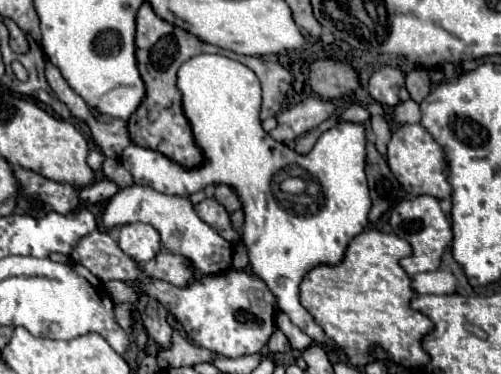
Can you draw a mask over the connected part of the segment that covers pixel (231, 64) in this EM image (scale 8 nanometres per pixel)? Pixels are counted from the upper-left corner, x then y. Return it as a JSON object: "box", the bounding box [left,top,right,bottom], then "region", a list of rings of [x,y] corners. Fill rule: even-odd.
{"box":[122,53,372,353],"region":[[[200,53],[186,61],[186,65],[178,69],[178,91],[182,93],[186,119],[194,129],[194,141],[198,141],[198,149],[206,153],[206,165],[202,165],[202,169],[182,169],[182,165],[174,165],[174,161],[166,161],[162,153],[142,149],[134,143],[122,151],[122,165],[134,175],[138,185],[166,195],[198,193],[208,185],[230,185],[242,201],[242,243],[248,249],[252,273],[268,285],[278,301],[278,307],[296,327],[308,333],[316,344],[341,353],[318,327],[318,323],[310,319],[310,313],[300,305],[298,287],[302,277],[314,265],[340,263],[348,241],[368,227],[368,211],[372,201],[364,175],[366,129],[358,123],[340,121],[336,127],[320,135],[308,155],[298,155],[286,145],[276,145],[274,149],[274,139],[262,129],[260,123],[262,91],[256,73],[224,55]],[[284,161],[298,163],[320,181],[326,201],[316,215],[296,215],[276,205],[270,193],[270,183],[272,175],[282,169]]]}

